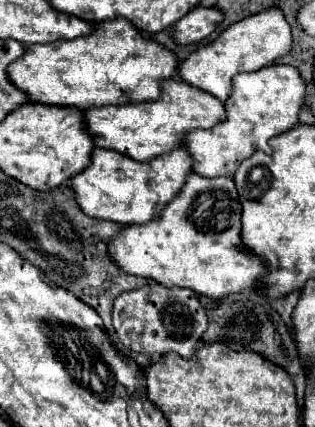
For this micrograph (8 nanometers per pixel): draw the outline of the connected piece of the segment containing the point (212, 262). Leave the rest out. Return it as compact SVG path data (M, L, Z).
M191 173L175 199L171 199L161 213L151 219L147 225L127 225L117 235L107 241L109 259L129 275L139 275L153 279L163 287L185 287L197 295L211 299L221 299L225 295L241 293L243 289L253 289L259 275L267 267L241 247L241 203L233 179L215 177L205 179Z

